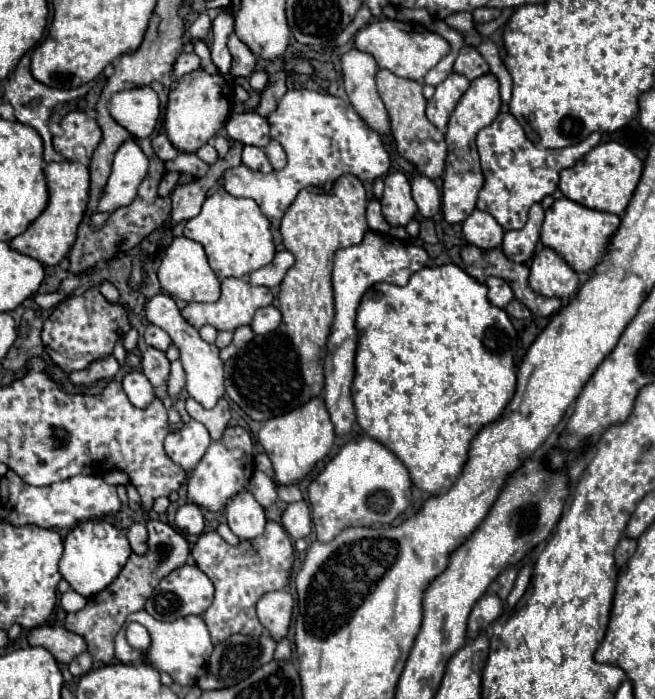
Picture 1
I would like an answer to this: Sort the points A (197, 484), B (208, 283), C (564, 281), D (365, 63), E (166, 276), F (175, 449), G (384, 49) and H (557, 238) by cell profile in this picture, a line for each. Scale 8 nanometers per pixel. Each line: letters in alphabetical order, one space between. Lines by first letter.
A
B E
C
D
F
G
H

